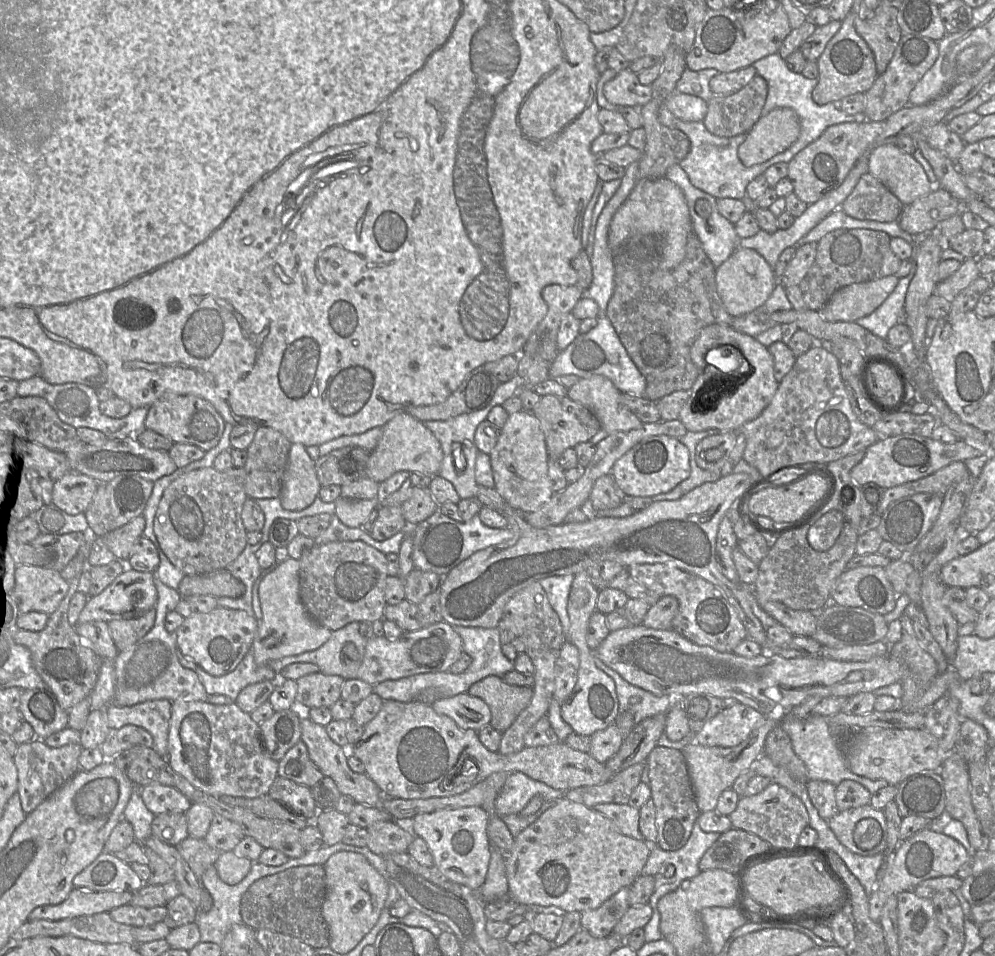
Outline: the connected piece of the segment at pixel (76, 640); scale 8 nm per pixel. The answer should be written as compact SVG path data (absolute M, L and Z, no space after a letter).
M91 533L85 534L85 540L77 555L61 571L61 576L68 582L68 592L60 602L58 608L48 617L46 627L41 631L18 630L18 636L23 644L30 649L32 664L46 685L64 710L69 710L77 703L87 698L98 678L101 659L79 636L75 628L69 623L67 612L72 596L78 591L78 577L89 566L86 557L93 538Z

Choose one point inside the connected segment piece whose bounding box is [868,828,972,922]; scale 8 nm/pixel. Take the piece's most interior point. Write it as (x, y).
(927, 854)

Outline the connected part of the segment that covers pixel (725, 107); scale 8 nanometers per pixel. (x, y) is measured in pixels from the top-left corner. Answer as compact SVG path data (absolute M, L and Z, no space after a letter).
M756 75L738 92L714 96L708 101L707 114L702 122L718 137L746 134L761 118L767 94L766 80Z

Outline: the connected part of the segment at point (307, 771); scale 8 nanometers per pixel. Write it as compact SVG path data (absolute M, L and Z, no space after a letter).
M300 741L279 760L278 777L311 788L320 782L324 775L310 759L306 745Z

